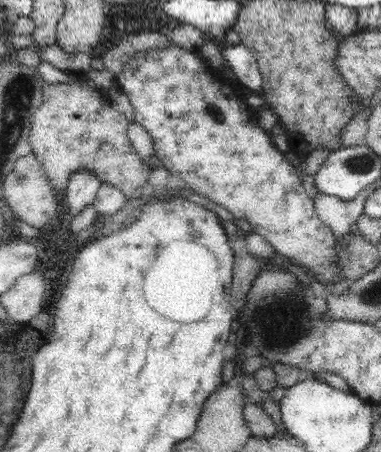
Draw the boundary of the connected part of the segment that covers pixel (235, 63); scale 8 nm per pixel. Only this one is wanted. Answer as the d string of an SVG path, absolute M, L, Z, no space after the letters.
M229 44L228 47L221 50L221 54L224 62L228 62L228 66L230 66L233 74L235 74L235 78L245 88L249 88L251 92L260 94L262 89L262 74L253 53L241 44Z

